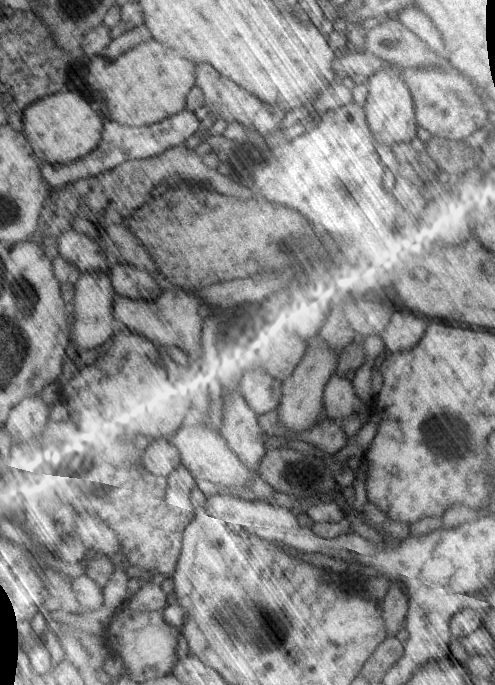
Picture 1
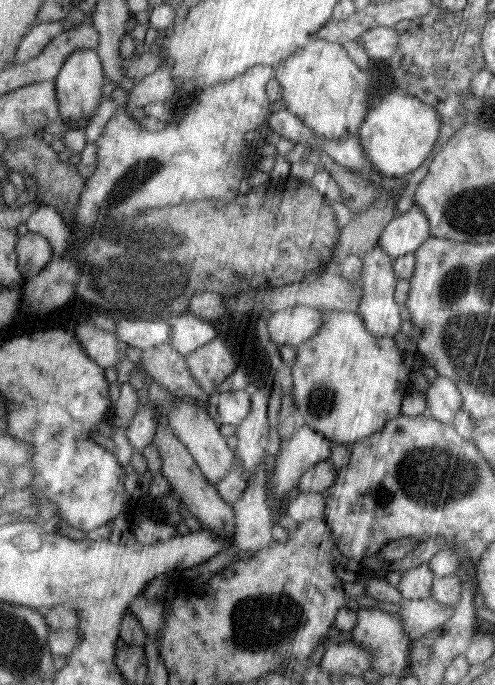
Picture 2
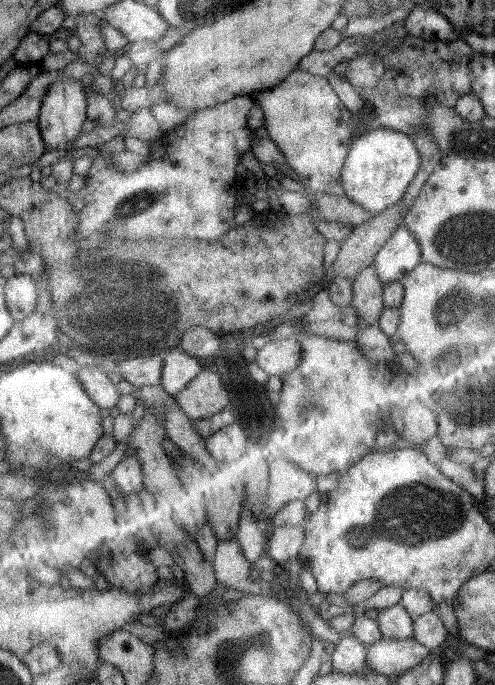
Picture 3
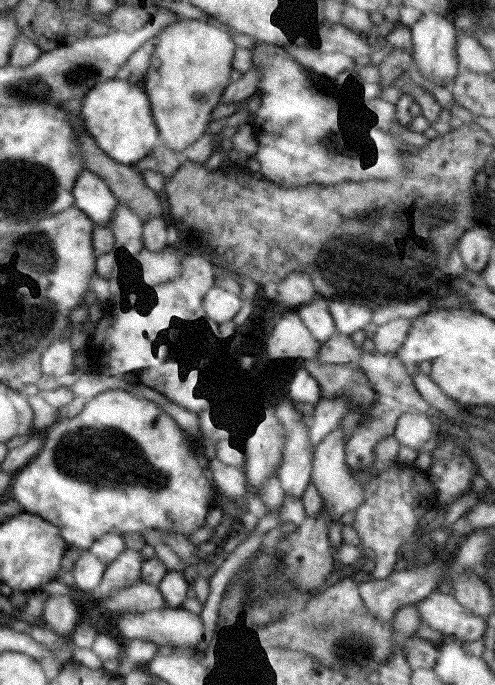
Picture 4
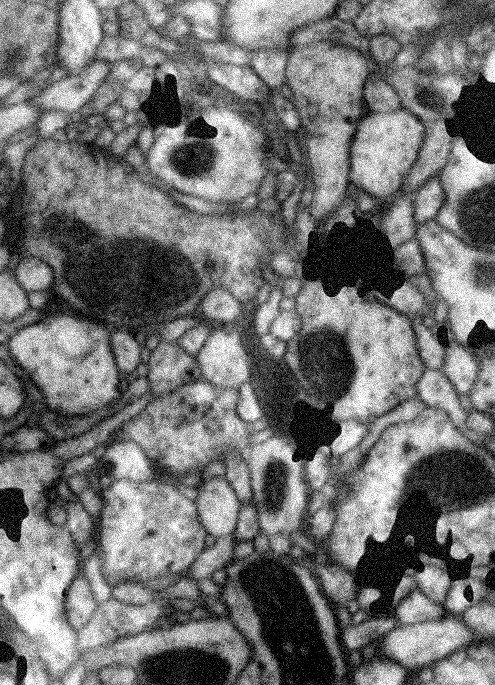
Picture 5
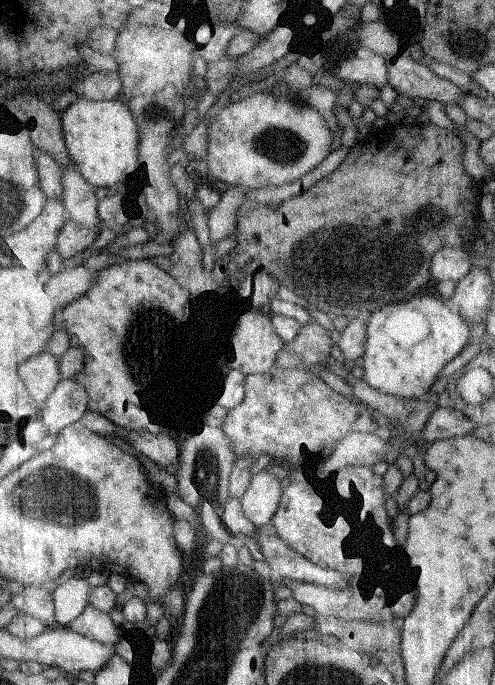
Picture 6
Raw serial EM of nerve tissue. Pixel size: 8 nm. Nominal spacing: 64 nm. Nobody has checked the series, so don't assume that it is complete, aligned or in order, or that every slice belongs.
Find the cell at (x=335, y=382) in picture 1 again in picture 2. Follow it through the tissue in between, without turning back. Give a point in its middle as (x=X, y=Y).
(x=140, y=433)

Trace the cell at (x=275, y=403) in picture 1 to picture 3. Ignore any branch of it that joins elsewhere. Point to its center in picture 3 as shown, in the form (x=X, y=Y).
(x=225, y=445)

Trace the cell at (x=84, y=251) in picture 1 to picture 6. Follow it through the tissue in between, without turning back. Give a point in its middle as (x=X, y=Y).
(x=49, y=171)

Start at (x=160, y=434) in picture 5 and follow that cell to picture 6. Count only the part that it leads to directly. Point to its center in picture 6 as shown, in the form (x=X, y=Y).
(x=292, y=415)

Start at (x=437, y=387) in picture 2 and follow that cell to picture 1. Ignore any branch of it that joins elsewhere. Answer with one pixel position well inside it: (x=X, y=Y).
(x=26, y=420)

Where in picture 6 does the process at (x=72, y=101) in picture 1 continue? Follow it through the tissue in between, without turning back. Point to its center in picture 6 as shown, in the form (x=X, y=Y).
(x=102, y=137)

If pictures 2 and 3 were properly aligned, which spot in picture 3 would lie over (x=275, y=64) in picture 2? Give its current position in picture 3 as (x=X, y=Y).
(x=258, y=96)

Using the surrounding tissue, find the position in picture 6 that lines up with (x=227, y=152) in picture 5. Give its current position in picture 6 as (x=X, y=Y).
(x=255, y=138)

